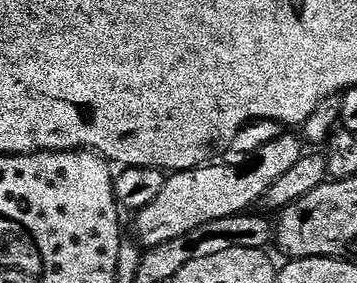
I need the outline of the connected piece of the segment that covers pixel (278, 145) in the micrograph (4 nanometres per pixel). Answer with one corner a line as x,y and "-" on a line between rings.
283,131
280,137
267,141
244,165
219,165
208,163
197,169
180,169
168,176
165,187
161,187
157,199
149,207
138,210
135,217
134,240
144,250
169,243
181,235
189,235
193,227
213,223
213,219
235,217
239,213
254,210
262,202
265,191
295,166
305,152
305,145
294,137
294,132

